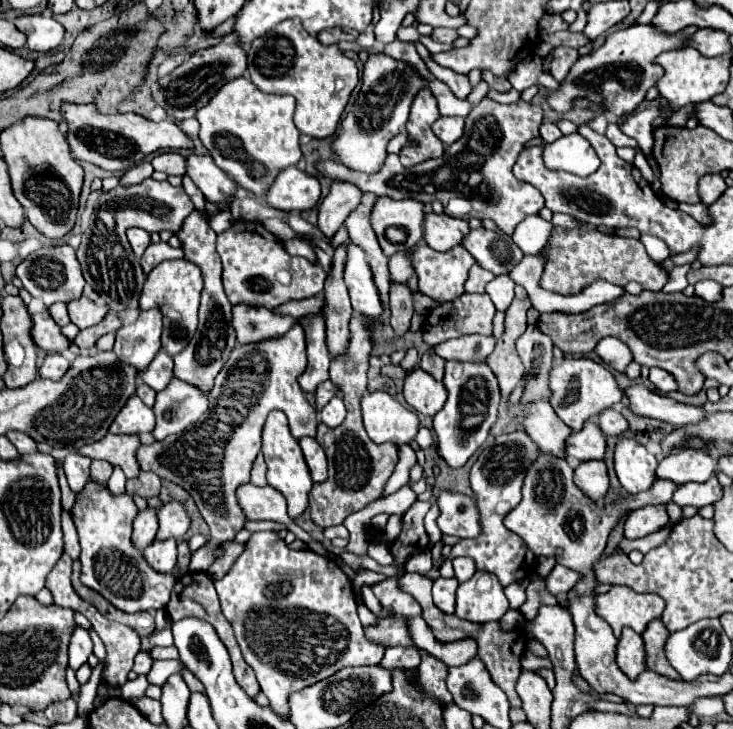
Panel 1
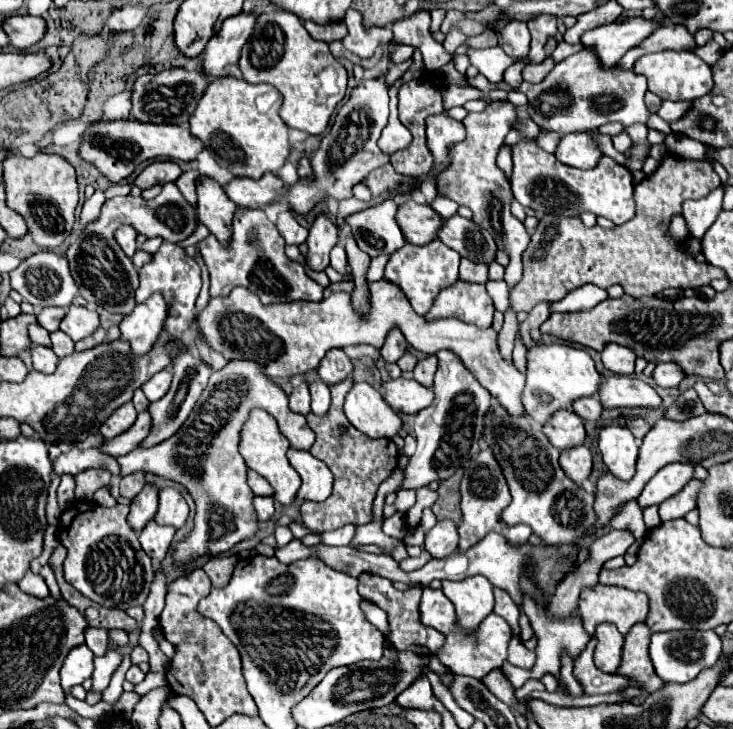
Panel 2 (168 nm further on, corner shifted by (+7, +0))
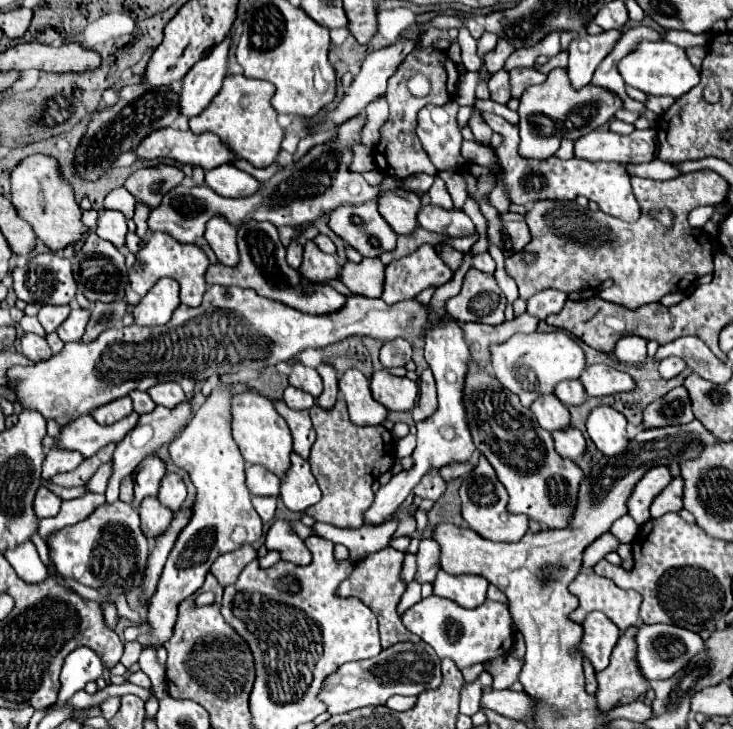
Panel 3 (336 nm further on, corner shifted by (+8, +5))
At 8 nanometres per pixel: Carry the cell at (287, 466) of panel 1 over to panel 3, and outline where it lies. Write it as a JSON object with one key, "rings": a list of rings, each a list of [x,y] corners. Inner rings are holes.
{"rings":[[[243,391],[231,399],[231,429],[233,439],[239,445],[239,451],[249,465],[263,465],[273,471],[277,477],[283,477],[289,467],[291,455],[291,433],[285,419],[275,411],[271,399],[263,397],[257,391]]]}

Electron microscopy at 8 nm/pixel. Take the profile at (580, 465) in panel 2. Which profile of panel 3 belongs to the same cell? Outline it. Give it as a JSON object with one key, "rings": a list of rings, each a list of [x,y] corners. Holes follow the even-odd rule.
{"rings":[[[567,427],[567,429],[561,429],[559,433],[551,433],[551,435],[553,435],[553,441],[555,441],[555,451],[561,457],[575,461],[579,455],[583,455],[585,439],[583,439],[579,429]]]}

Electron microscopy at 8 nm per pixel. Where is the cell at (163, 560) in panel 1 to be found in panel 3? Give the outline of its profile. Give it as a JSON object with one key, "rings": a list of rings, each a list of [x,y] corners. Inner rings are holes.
{"rings":[[[147,497],[147,501],[139,505],[139,515],[141,515],[141,529],[149,541],[161,535],[173,519],[173,511],[165,509],[165,505],[161,505],[157,497]]]}

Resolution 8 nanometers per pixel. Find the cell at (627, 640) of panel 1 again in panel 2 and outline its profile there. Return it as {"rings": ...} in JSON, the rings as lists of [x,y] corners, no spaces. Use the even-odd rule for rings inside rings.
{"rings":[[[600,624],[596,628],[598,646],[594,652],[594,662],[602,672],[616,672],[622,662],[624,636],[612,624]]]}

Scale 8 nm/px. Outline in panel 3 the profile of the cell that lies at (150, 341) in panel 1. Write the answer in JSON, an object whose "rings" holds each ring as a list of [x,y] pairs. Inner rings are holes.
{"rings":[[[165,277],[149,289],[139,305],[135,305],[133,317],[135,323],[141,327],[165,325],[179,305],[179,283],[175,283],[175,279],[171,277]]]}

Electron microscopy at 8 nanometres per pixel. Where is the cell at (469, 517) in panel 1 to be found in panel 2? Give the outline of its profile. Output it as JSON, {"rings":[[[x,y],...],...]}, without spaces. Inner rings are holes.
{"rings":[[[440,520],[426,536],[424,548],[434,556],[434,558],[444,558],[448,554],[454,554],[458,550],[460,534],[458,526],[452,520]]]}

